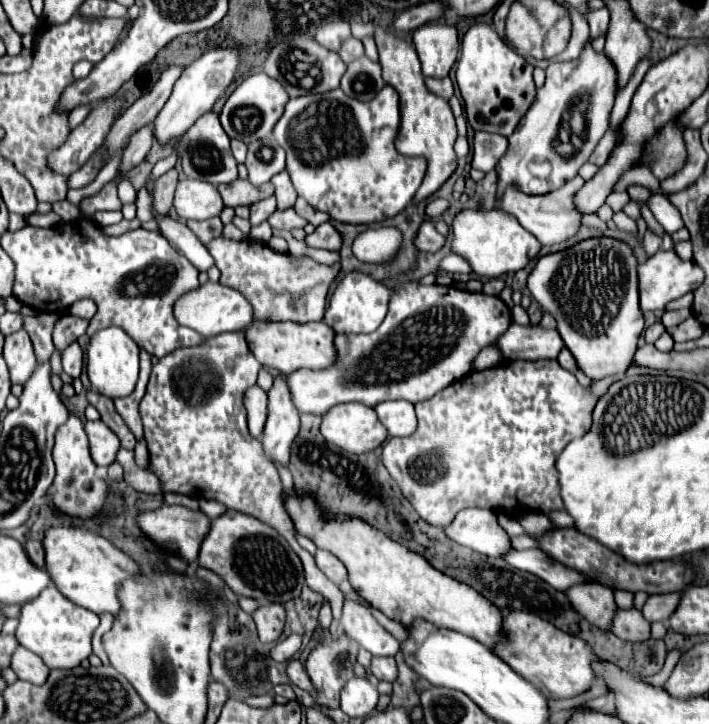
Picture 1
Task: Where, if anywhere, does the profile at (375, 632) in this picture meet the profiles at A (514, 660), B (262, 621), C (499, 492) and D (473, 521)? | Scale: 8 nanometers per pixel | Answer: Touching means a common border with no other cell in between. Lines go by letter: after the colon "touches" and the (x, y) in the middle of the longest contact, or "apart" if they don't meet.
A: apart
B: apart
C: apart
D: apart

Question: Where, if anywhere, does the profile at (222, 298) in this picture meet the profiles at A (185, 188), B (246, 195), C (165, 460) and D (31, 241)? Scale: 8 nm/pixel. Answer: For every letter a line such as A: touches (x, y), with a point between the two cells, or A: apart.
A: apart
B: apart
C: touches (224, 332)
D: touches (179, 321)

